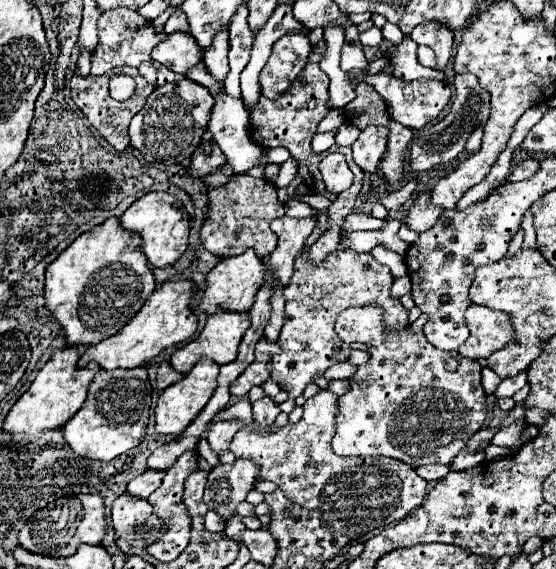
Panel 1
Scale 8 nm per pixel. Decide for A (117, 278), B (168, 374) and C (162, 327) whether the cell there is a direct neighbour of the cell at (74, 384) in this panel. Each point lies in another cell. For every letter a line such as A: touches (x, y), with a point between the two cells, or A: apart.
A: touches (79, 344)
B: apart
C: touches (89, 361)

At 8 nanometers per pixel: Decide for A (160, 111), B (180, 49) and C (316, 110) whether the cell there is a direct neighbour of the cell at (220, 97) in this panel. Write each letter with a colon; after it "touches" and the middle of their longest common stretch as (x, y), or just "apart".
A: touches (210, 94)
B: touches (192, 66)
C: touches (251, 135)

